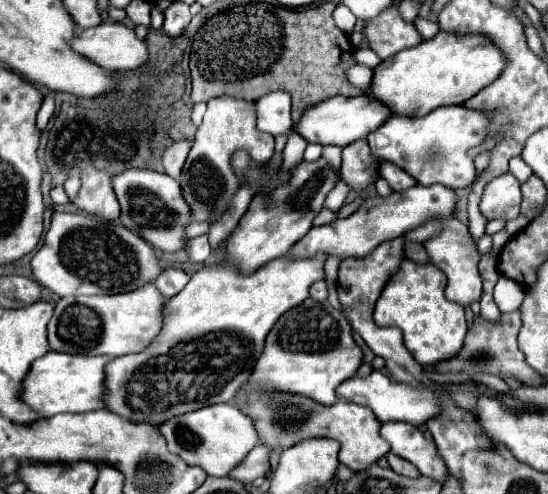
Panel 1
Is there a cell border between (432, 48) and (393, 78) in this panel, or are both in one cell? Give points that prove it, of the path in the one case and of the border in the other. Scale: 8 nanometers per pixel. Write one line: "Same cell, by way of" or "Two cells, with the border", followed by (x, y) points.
Same cell, by way of (405, 76)

